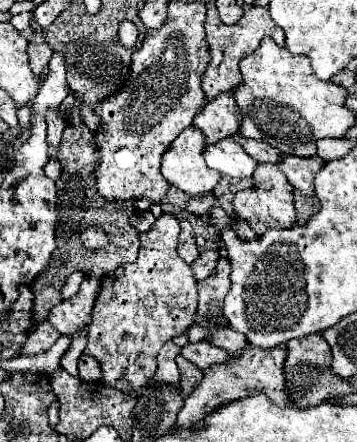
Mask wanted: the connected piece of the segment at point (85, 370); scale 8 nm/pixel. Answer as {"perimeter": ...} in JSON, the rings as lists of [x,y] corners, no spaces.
{"perimeter":[[[79,358],[79,378],[85,382],[97,382],[101,378],[101,368],[99,362],[93,358]]]}

